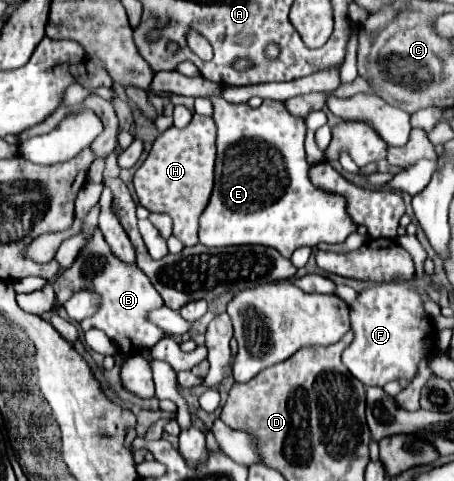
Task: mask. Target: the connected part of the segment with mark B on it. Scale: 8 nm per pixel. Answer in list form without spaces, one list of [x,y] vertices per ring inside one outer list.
[[[98,229],[92,233],[88,247],[84,247],[84,251],[78,255],[78,259],[70,269],[66,269],[54,283],[48,283],[40,291],[18,293],[16,301],[24,311],[42,315],[42,311],[50,311],[52,307],[64,305],[68,297],[80,289],[90,289],[102,295],[102,307],[96,311],[96,315],[80,322],[83,331],[86,332],[92,327],[102,329],[112,341],[116,341],[118,349],[126,355],[136,355],[142,347],[154,347],[164,337],[164,331],[146,319],[150,309],[164,305],[162,297],[158,297],[158,291],[154,289],[150,279],[136,265],[134,267],[124,265],[112,255],[110,247],[106,245]]]

